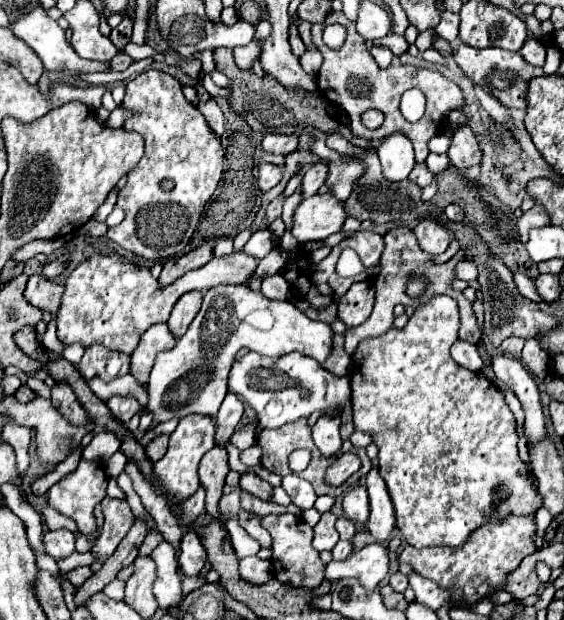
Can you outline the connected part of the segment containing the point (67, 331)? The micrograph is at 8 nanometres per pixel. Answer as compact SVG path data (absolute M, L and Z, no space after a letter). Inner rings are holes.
M231 252L219 258L215 256L203 268L191 270L171 286L161 288L149 268L137 266L119 254L95 254L81 262L65 282L61 306L55 316L57 338L67 346L81 344L85 348L91 344L101 344L107 350L131 354L149 326L167 322L171 308L183 294L191 290L211 290L219 284L245 284L255 272L255 266L257 260L253 256L247 256L245 252Z

